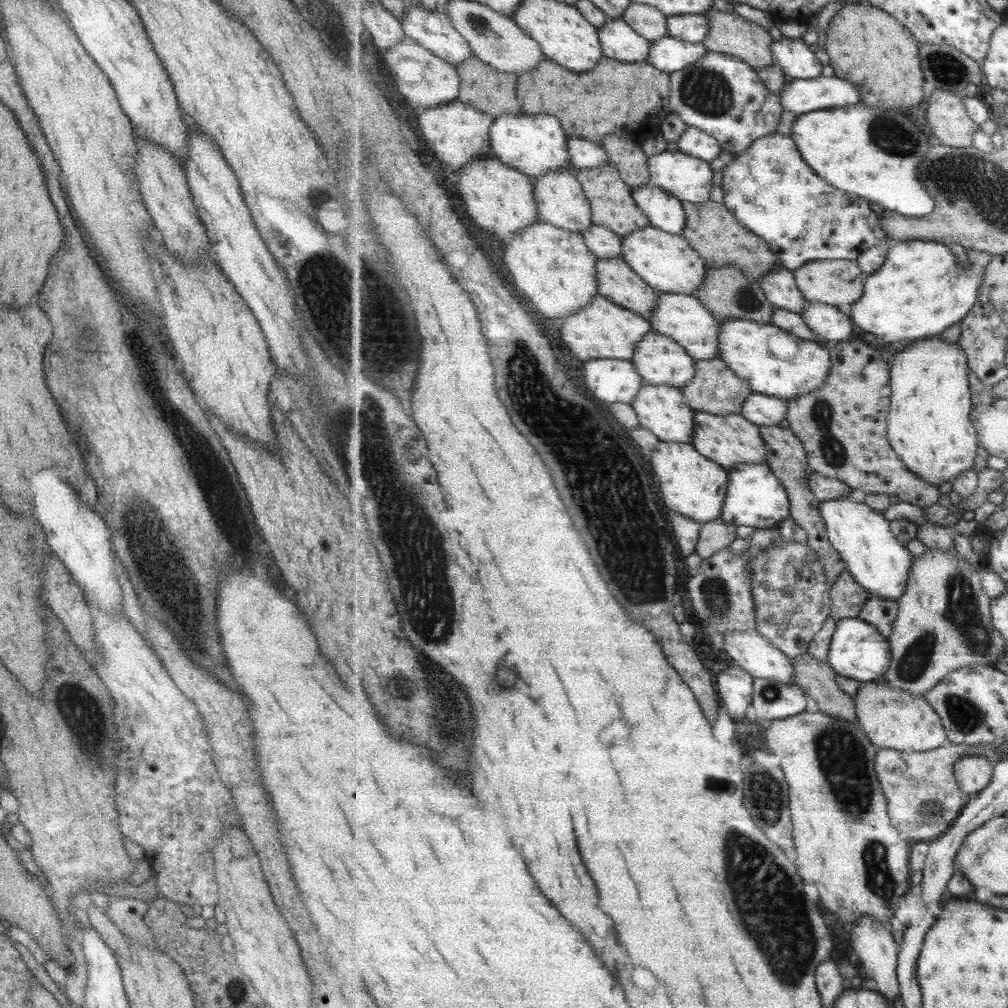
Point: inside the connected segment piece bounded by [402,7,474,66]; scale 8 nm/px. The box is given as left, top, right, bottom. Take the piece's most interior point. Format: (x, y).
(433, 29)

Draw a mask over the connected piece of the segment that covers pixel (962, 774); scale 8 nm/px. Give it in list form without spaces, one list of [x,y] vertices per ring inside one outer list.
[[[977,754],[962,756],[954,766],[956,779],[967,798],[979,794],[994,778],[994,763]]]

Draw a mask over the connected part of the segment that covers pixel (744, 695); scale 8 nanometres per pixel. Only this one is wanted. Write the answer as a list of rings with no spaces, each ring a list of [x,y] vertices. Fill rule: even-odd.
[[[734,663],[715,676],[715,680],[723,709],[733,721],[743,720],[745,710],[753,702],[753,675]]]

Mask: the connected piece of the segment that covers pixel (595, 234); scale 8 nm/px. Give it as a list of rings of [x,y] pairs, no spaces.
[[[593,224],[582,234],[591,252],[599,259],[623,257],[624,237],[619,236],[609,227]]]

